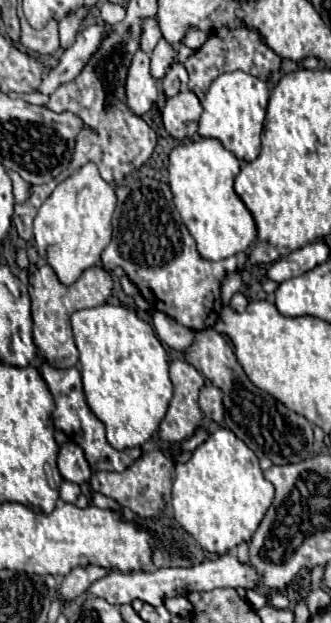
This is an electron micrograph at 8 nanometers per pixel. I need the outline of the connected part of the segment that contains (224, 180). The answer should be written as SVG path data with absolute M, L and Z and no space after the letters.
M200 138L174 146L168 158L174 206L196 240L200 256L206 260L222 260L244 252L256 238L256 224L244 202L234 192L234 178L240 172L236 156L218 140Z

